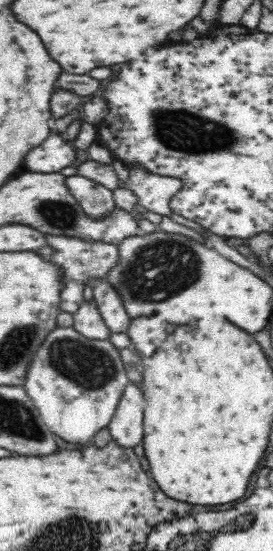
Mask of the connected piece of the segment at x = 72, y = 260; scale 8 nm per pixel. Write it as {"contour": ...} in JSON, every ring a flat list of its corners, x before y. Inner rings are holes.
{"contour":[[44,234,45,245,53,249,53,255,47,261,55,264,57,269,61,270,61,294,59,298,59,309,75,315,76,311,84,304,83,289,85,289,91,277,105,277,111,265,117,263,119,259,119,250,117,246,102,241,93,241,92,239,83,239,76,235,51,235]]}

